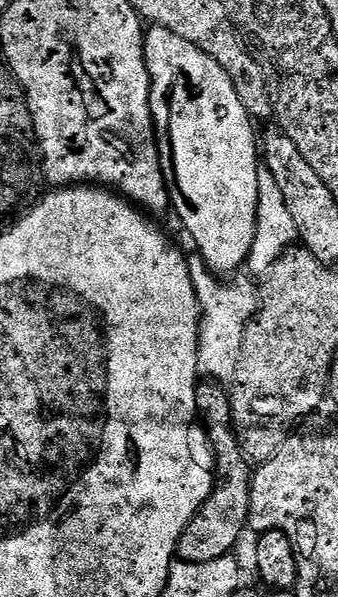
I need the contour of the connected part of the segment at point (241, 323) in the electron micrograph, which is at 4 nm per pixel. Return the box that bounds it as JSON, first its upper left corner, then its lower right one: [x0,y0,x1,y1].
[189,255,259,383]

